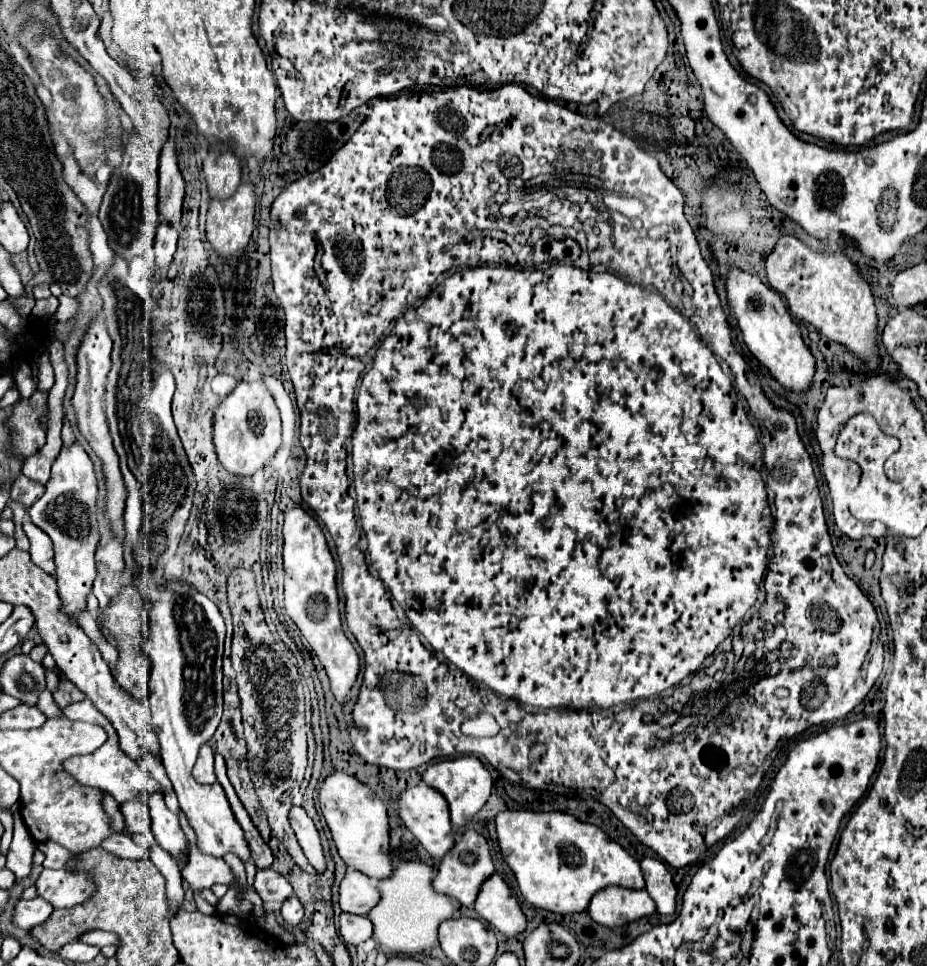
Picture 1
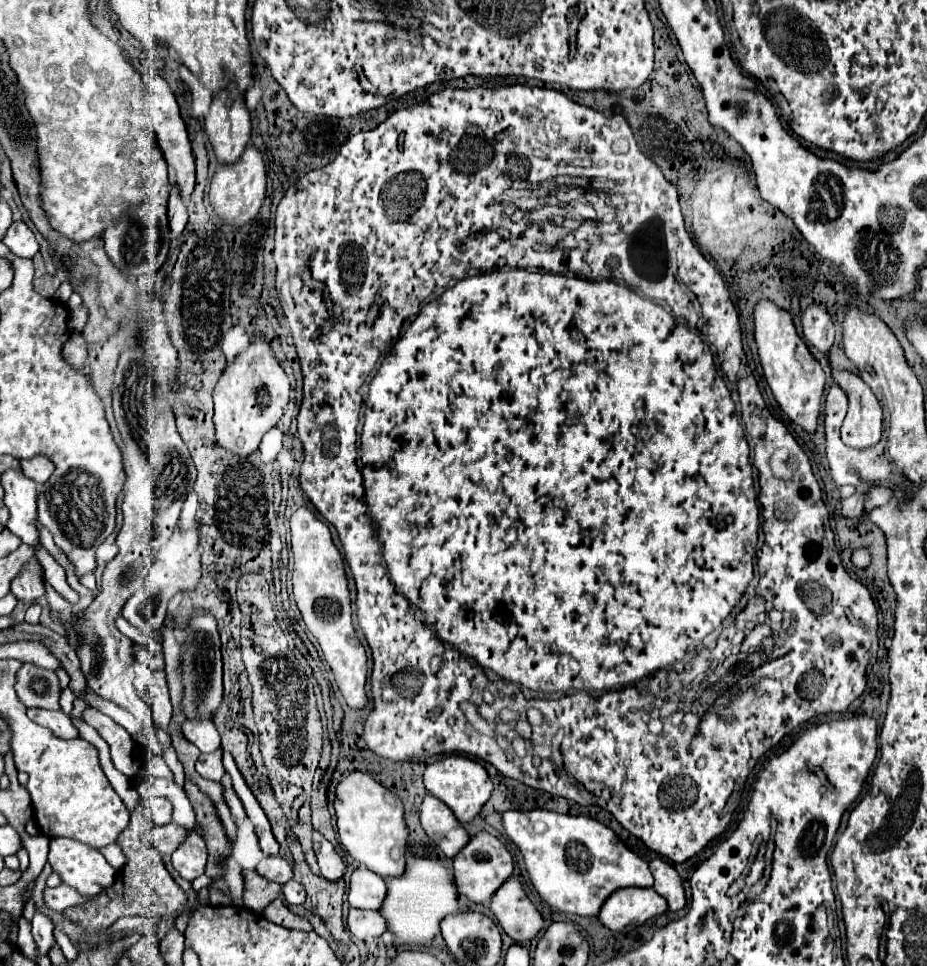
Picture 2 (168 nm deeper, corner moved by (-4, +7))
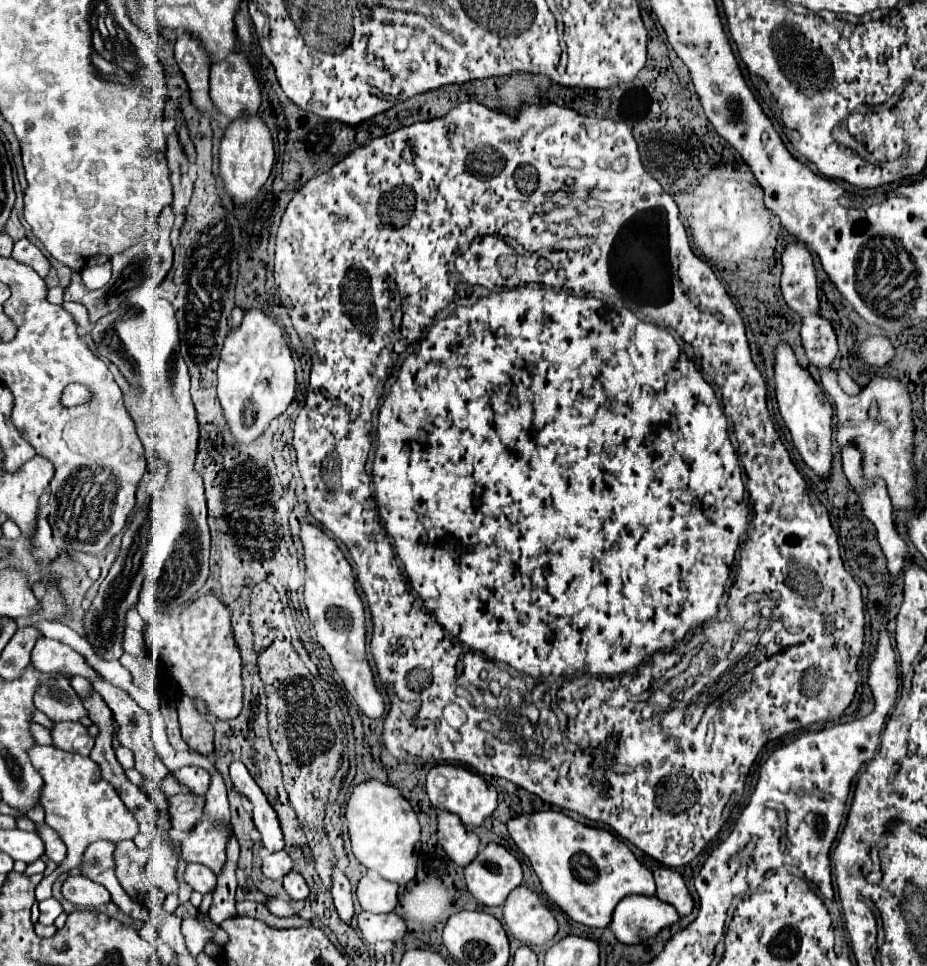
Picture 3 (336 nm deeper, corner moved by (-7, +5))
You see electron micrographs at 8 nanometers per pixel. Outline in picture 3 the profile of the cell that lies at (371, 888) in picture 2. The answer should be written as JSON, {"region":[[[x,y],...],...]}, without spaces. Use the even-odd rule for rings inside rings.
{"region":[[[363,877],[357,885],[357,901],[363,911],[391,913],[397,905],[397,885],[381,877]]]}

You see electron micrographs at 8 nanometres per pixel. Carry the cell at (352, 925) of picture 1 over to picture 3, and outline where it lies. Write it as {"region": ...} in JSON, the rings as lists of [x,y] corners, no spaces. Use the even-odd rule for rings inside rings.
{"region":[[[363,911],[357,915],[357,927],[367,943],[399,941],[407,931],[403,919],[397,913],[375,915],[375,913]]]}

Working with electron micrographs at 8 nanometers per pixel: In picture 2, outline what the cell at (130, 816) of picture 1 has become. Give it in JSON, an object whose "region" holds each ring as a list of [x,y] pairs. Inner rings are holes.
{"region":[[[152,797],[148,799],[144,813],[156,825],[166,825],[172,821],[172,803],[168,803],[168,799],[162,799],[162,797]]]}

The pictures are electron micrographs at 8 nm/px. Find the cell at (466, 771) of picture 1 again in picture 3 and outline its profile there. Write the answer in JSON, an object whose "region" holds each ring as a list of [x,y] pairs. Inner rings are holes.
{"region":[[[451,763],[435,765],[427,773],[425,789],[427,789],[427,795],[429,795],[431,803],[437,809],[451,811],[451,813],[459,815],[459,819],[467,827],[479,827],[497,807],[497,791],[495,791],[495,787],[489,789],[487,781],[479,773],[475,773],[475,771],[471,771],[471,769],[463,767],[463,765],[451,765]]]}

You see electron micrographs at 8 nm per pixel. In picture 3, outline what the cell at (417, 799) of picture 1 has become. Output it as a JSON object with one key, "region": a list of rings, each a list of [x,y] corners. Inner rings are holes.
{"region":[[[437,813],[437,837],[439,845],[457,865],[465,867],[475,859],[475,853],[479,849],[479,837],[473,831],[469,831],[455,813]]]}

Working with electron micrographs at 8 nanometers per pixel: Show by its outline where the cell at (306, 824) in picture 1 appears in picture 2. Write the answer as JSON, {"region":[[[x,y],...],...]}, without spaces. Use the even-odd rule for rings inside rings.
{"region":[[[314,833],[314,851],[318,857],[318,865],[322,871],[322,877],[336,883],[344,877],[344,861],[342,857],[336,853],[336,849],[332,847],[332,843],[328,843],[320,833]]]}

